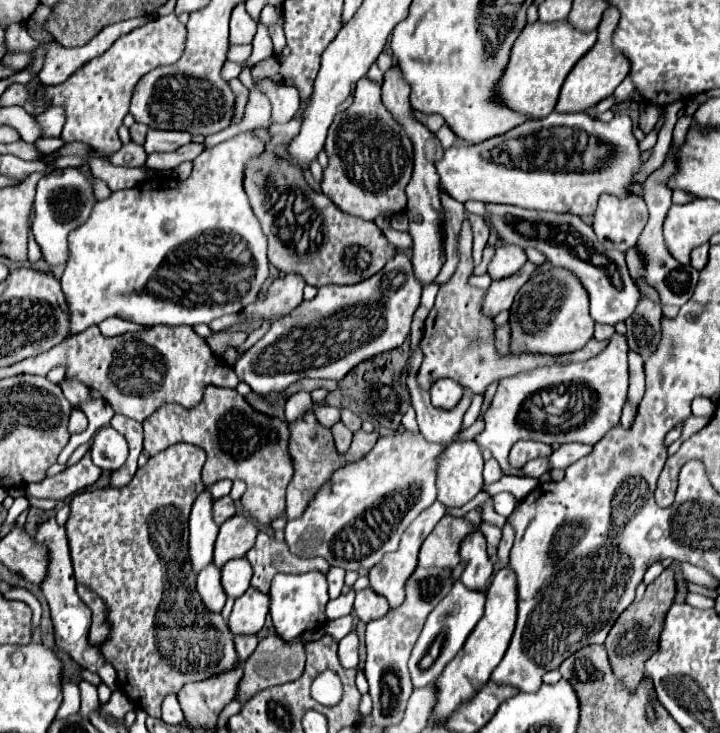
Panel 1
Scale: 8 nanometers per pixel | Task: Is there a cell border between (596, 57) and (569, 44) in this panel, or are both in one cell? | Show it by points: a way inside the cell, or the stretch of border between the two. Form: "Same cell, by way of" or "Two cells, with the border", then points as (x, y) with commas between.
Two cells, with the border (554, 111), (561, 88), (565, 83), (565, 78), (572, 72), (575, 64), (595, 44), (597, 39), (596, 31)

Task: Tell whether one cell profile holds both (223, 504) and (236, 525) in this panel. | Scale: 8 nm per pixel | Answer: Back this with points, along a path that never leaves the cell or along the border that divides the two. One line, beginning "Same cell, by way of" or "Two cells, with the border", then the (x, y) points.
Two cells, with the border (220, 527), (221, 524), (225, 522), (225, 520), (228, 520), (229, 518), (231, 518), (231, 516), (234, 516), (236, 513), (238, 513)

